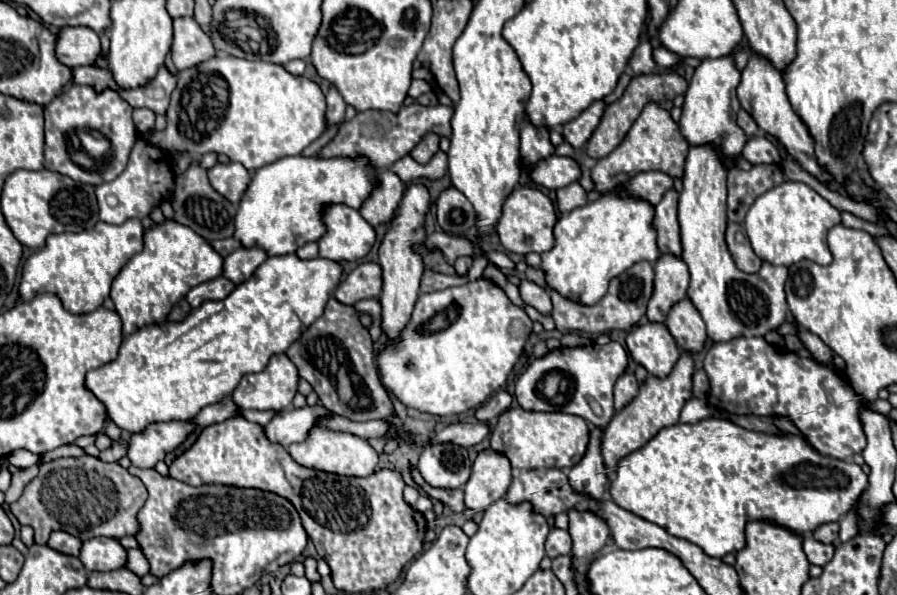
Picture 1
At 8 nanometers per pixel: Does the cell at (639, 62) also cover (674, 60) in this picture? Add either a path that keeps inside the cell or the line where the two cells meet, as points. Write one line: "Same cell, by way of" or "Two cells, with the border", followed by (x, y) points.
Two cells, with the border (654, 49), (653, 58), (655, 59), (655, 62), (658, 64), (659, 70)

